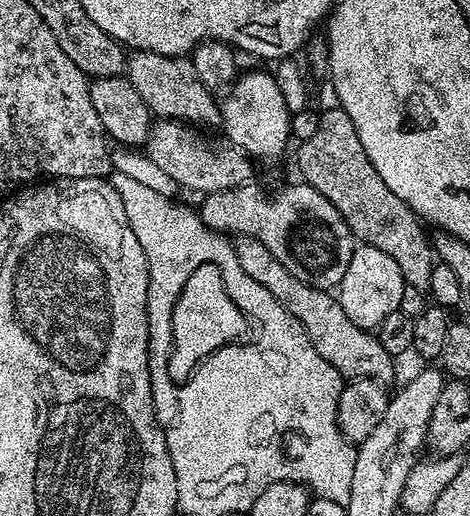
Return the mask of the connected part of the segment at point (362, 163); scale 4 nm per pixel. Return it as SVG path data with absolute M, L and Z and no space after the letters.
M338 107L322 110L317 131L298 148L299 173L303 176L300 178L321 191L321 195L325 195L325 199L337 207L356 242L385 251L385 255L389 255L393 263L401 267L404 285L426 291L437 263L432 238L427 235L424 222L406 203L397 199L389 187L385 187L385 179L381 179L381 175L377 175L377 167L369 163L369 155L365 155L365 147L361 147L361 139L357 139L353 119L349 119L349 115Z

